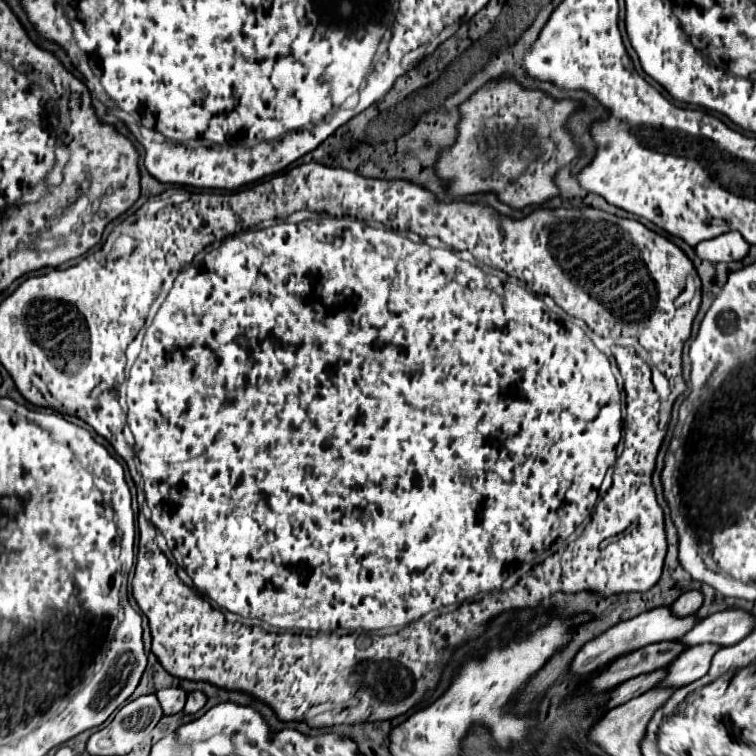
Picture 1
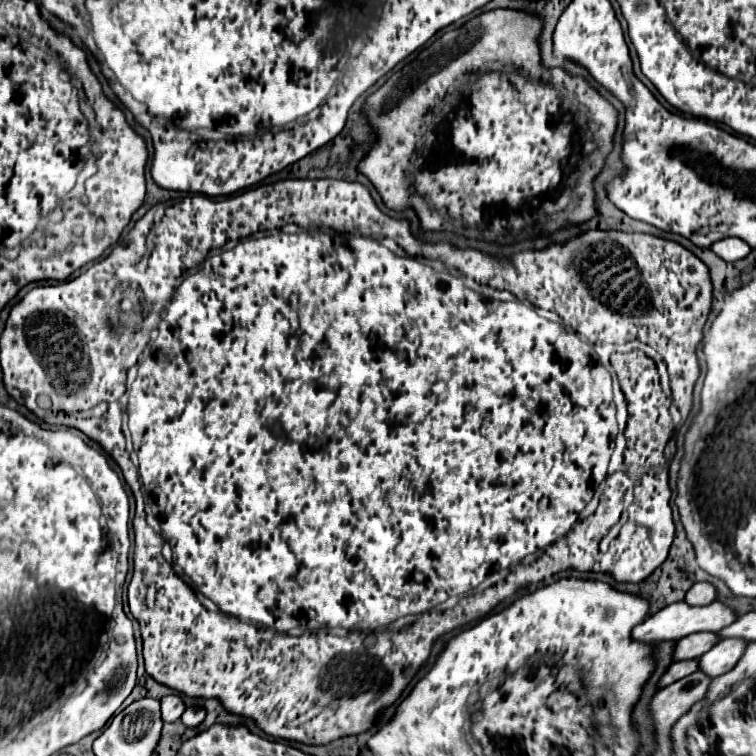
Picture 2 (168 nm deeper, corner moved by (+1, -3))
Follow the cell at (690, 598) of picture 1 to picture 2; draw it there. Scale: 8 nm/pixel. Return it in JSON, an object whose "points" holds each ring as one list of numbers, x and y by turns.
{"points":[[696,582,686,594,686,602,690,606,706,606,716,600,716,588,710,582]]}

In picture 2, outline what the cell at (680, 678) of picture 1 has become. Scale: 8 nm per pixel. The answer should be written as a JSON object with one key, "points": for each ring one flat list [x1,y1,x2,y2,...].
{"points":[[740,638,720,640,712,650,702,654,700,670,708,676,722,676,724,672,736,666,736,660,740,660,740,654,744,654,744,648,748,644,750,640,740,640]]}

